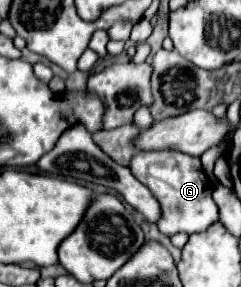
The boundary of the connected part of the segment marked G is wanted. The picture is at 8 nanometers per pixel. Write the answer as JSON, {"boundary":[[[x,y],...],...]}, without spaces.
{"boundary":[[[153,150],[153,152],[137,152],[129,164],[135,178],[145,184],[161,206],[161,218],[157,228],[165,236],[173,236],[179,232],[195,234],[209,228],[215,220],[219,220],[215,202],[211,192],[215,184],[203,172],[201,160],[177,150]]]}

